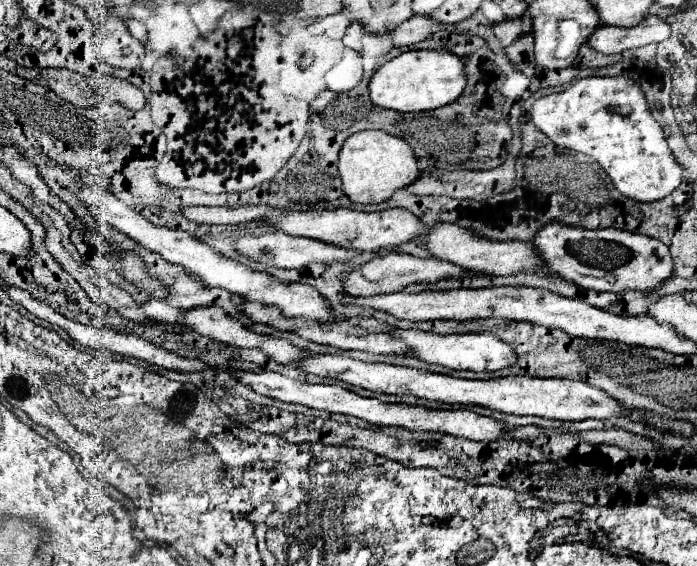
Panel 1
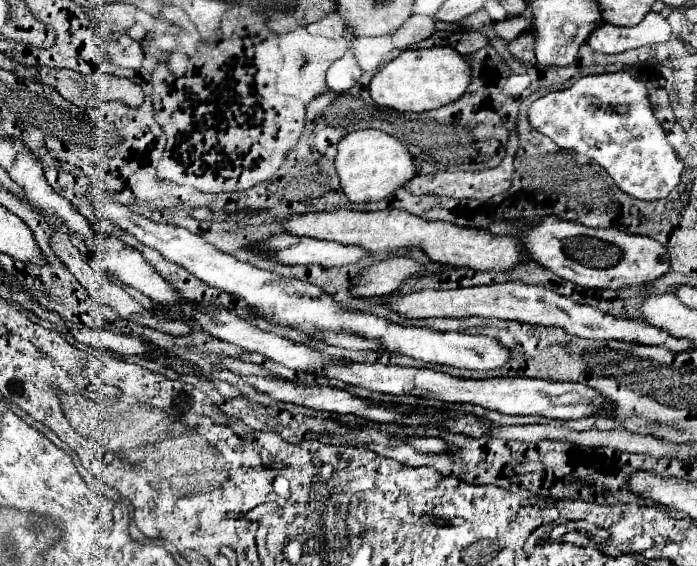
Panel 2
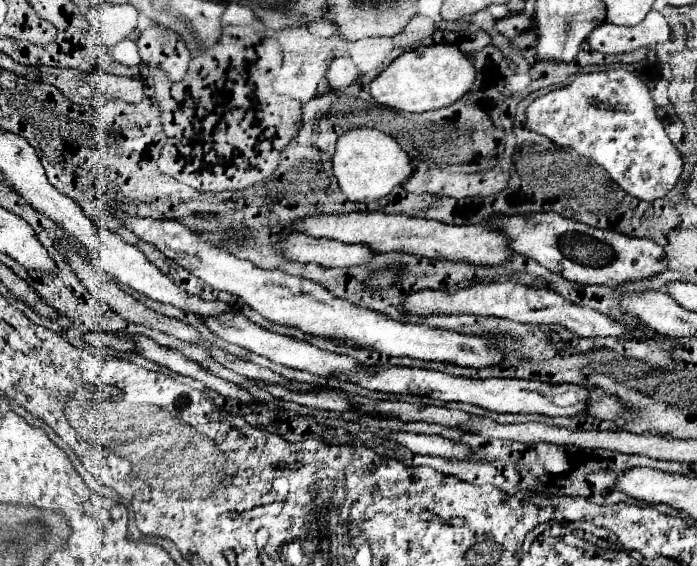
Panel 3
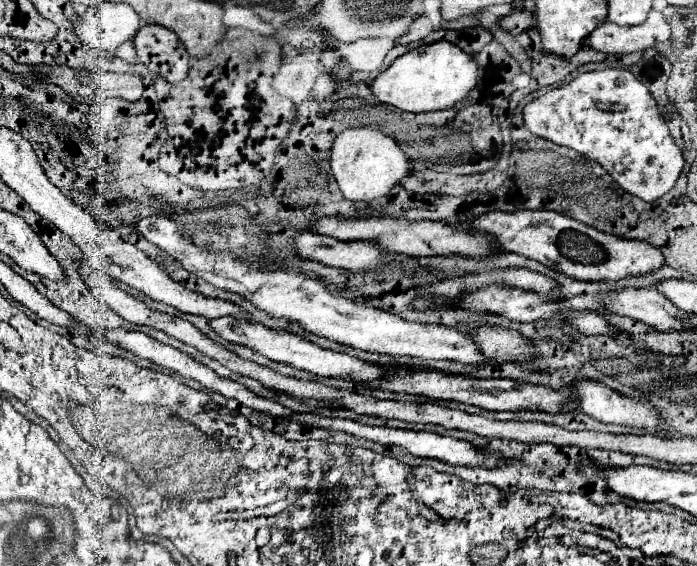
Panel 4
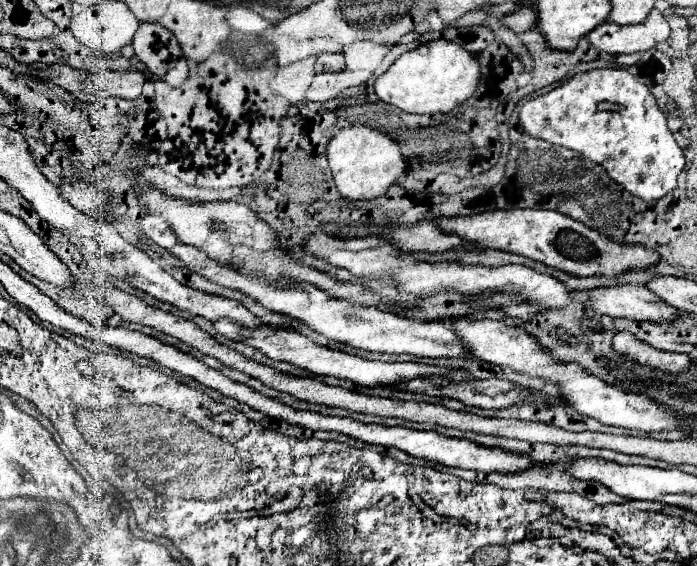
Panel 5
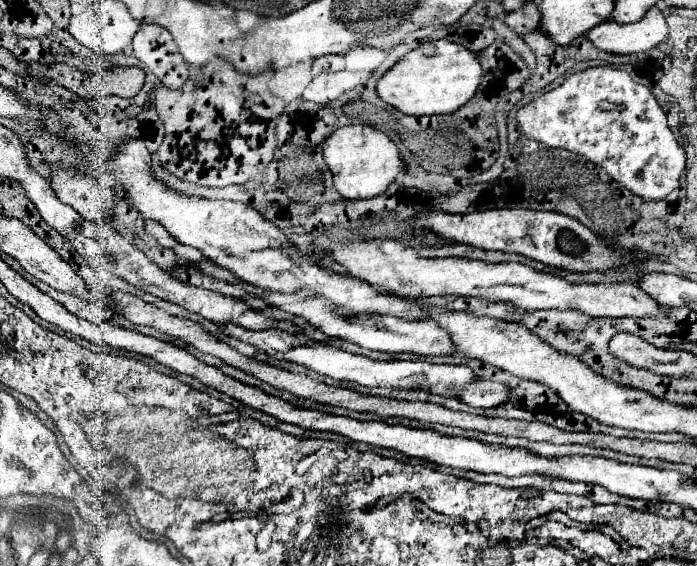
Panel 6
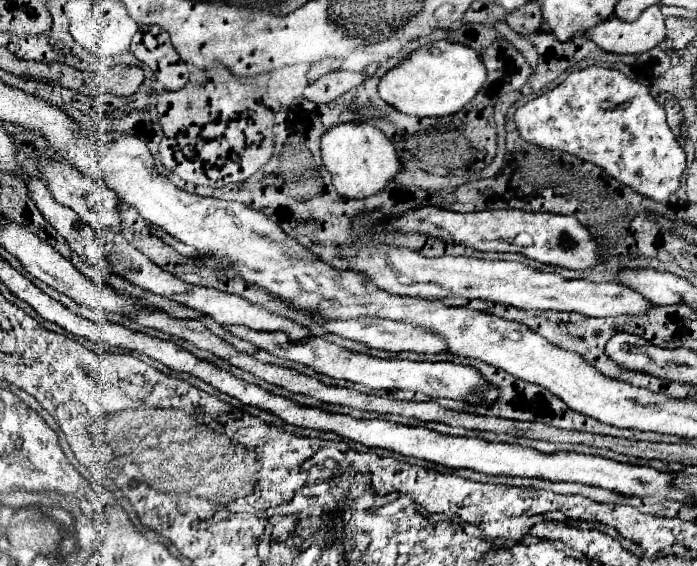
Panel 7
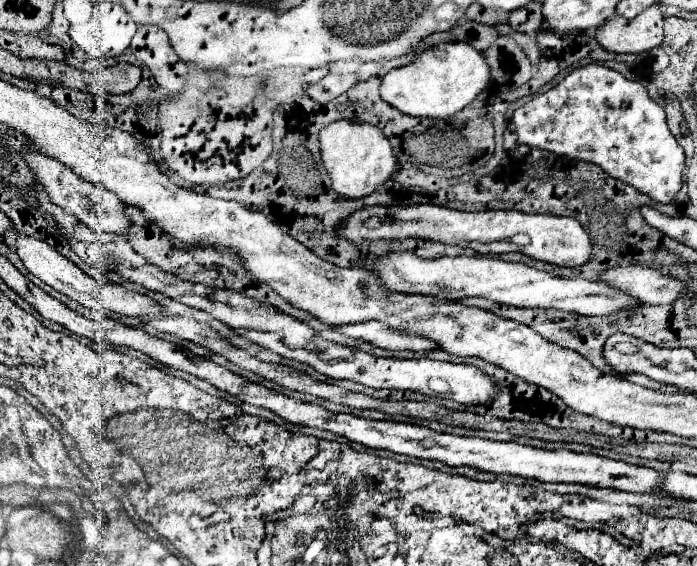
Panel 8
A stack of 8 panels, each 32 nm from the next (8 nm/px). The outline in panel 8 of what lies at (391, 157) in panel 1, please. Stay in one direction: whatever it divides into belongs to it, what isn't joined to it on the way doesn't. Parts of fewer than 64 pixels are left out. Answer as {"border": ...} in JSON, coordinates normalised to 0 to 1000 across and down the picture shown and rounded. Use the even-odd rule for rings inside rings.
{"border":[[[482,212],[465,223],[456,244],[459,244],[462,290],[476,318],[476,332],[488,346],[496,346],[496,350],[528,346],[571,300],[571,286],[560,251],[534,219],[508,216],[508,212]]]}

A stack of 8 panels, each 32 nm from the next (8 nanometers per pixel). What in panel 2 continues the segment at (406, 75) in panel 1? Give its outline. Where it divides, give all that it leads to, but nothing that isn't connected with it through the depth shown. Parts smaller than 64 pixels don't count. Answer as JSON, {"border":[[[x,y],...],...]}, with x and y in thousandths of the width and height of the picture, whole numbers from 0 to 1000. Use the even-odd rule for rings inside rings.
{"border":[[[600,85],[580,88],[568,106],[554,113],[531,145],[531,170],[548,191],[571,198],[611,198],[654,180],[677,145],[671,106],[648,85]]]}

